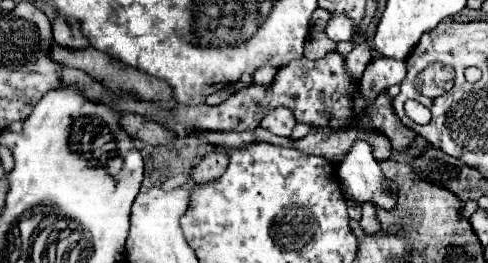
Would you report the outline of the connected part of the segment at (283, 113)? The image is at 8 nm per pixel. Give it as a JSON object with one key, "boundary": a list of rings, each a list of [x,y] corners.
{"boundary":[[[273,108],[261,120],[261,126],[277,136],[291,136],[291,130],[295,126],[295,116],[291,116],[289,108]]]}

